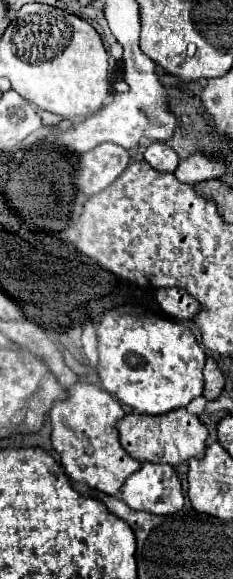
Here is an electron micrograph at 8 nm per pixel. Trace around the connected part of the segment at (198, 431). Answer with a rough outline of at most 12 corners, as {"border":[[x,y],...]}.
{"border":[[184,407],[128,413],[122,447],[142,463],[204,457],[206,425]]}

